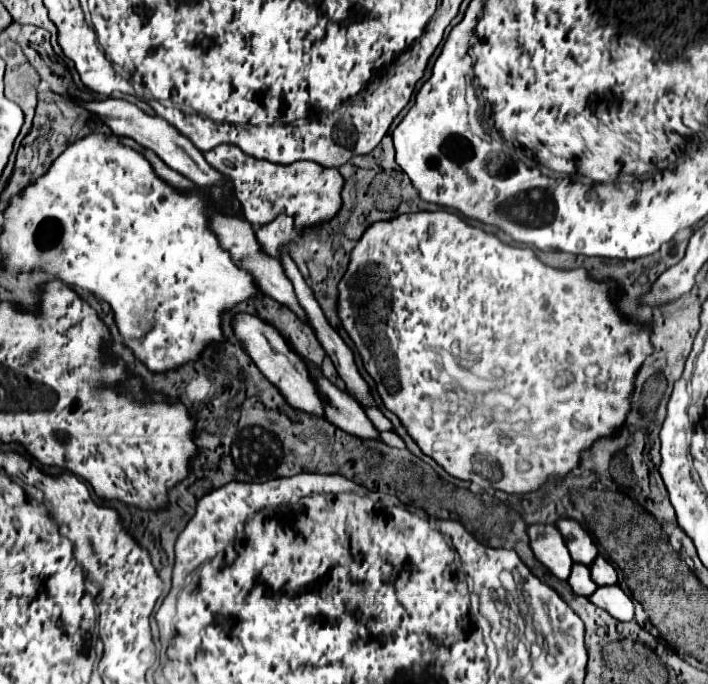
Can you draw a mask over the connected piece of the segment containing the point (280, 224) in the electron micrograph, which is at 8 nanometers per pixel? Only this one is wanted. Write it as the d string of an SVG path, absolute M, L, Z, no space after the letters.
M280 215L268 225L262 225L256 229L256 239L262 251L274 259L278 259L278 247L292 241L292 237L294 237L294 223L292 223L292 217L288 215Z

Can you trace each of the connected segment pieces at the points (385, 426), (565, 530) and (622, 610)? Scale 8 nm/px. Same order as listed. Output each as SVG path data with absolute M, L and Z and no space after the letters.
M364 409L364 413L368 413L368 417L372 417L372 423L376 425L376 429L380 429L380 433L382 431L392 431L392 423L384 417L382 411L378 411L378 409Z
M562 519L562 521L556 521L556 527L560 529L564 543L568 545L568 551L572 553L574 563L590 565L596 559L598 549L592 543L590 535L580 527L580 523L576 523L574 519Z
M602 585L588 597L594 605L606 609L618 621L632 621L634 619L634 601L618 587L618 585Z

